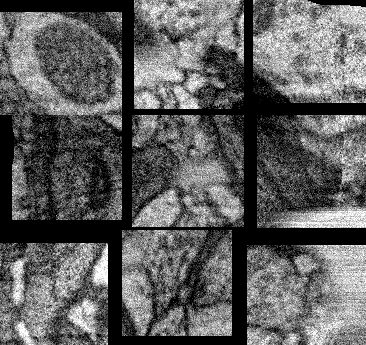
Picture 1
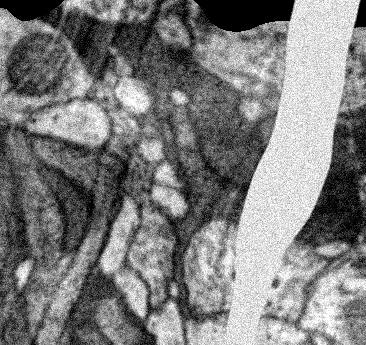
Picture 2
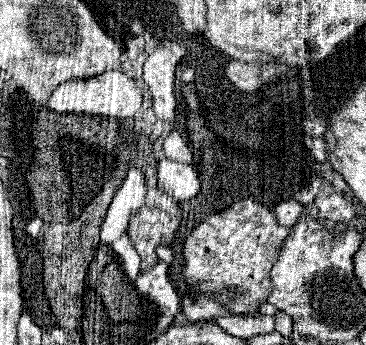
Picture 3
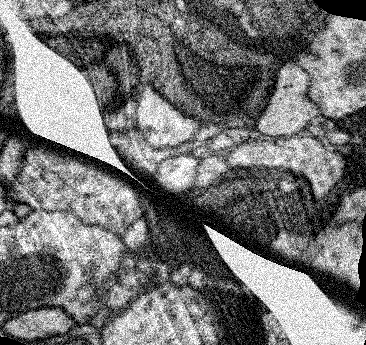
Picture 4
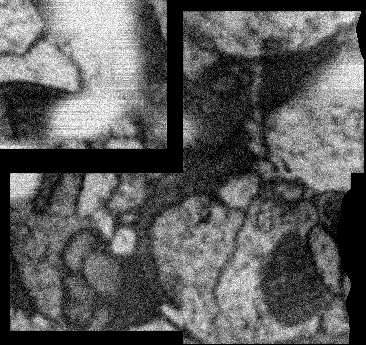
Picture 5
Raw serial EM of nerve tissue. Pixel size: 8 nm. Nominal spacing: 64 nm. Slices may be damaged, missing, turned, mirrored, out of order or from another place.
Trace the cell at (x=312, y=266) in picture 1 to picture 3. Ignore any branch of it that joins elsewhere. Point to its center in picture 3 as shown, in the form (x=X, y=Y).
(x=289, y=214)

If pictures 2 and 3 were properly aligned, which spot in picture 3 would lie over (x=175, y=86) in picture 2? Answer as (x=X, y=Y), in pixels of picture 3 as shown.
(x=189, y=62)

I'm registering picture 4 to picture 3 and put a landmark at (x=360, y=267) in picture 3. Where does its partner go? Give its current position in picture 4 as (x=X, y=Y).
(x=46, y=309)

